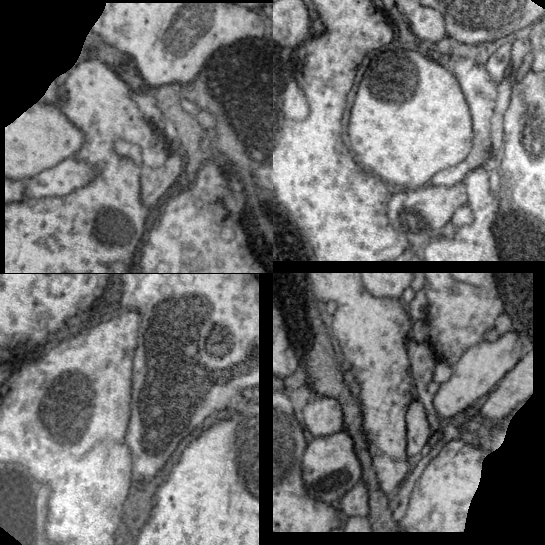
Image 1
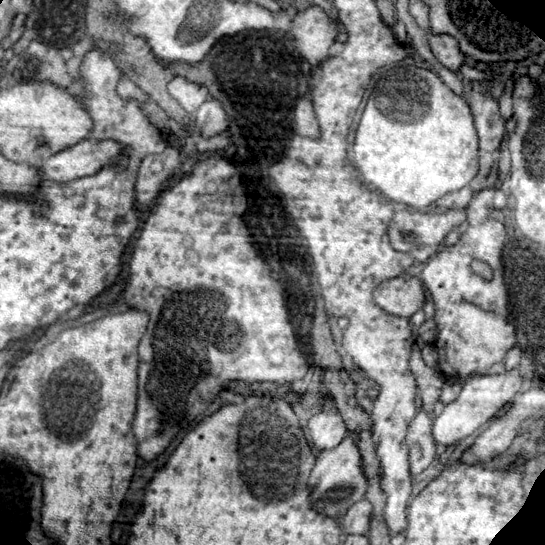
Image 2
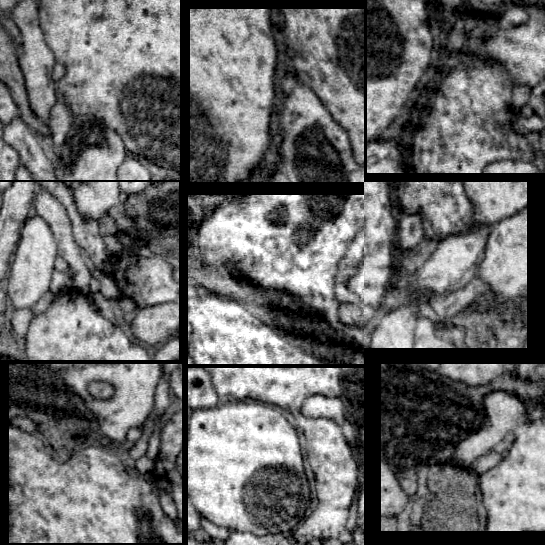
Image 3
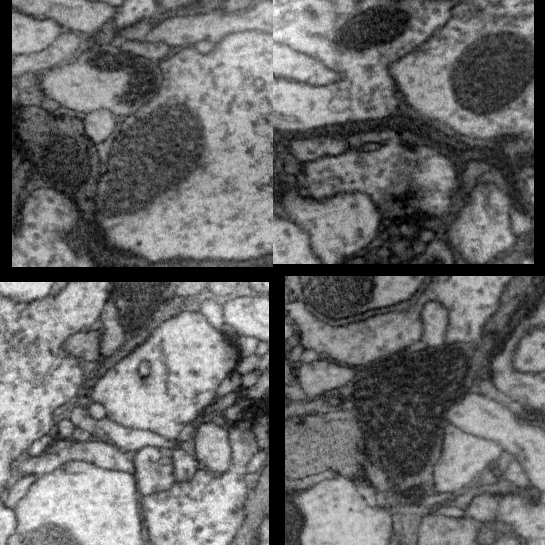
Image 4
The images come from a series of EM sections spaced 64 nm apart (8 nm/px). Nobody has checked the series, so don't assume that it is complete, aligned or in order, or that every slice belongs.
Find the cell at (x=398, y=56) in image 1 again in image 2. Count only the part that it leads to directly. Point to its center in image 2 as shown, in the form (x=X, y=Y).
(x=416, y=139)

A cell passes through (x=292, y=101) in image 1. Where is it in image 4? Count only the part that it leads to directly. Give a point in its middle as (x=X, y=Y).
(x=433, y=317)

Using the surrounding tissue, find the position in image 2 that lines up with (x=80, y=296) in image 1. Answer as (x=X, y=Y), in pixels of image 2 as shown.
(x=93, y=285)

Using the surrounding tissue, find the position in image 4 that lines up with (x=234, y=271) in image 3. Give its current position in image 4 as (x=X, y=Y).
(x=24, y=222)

